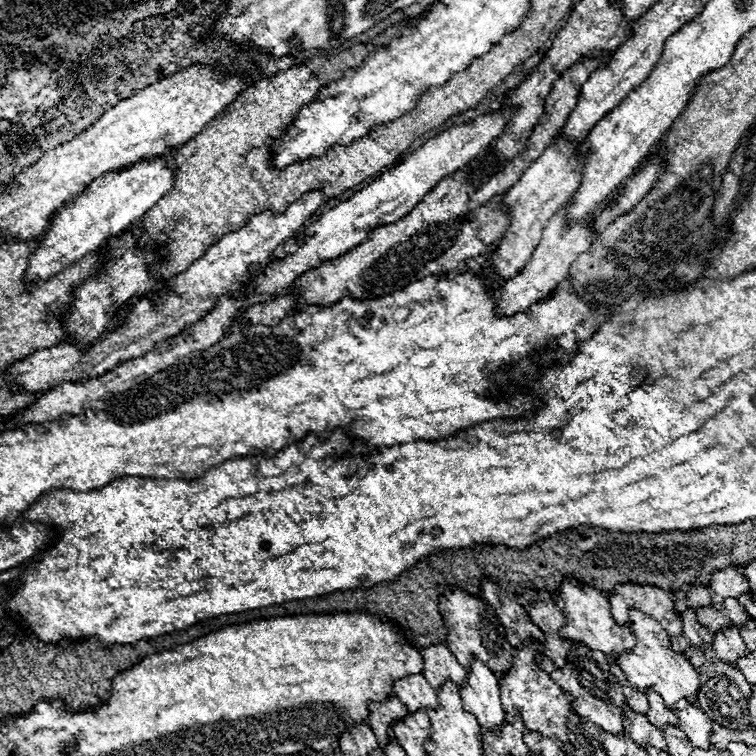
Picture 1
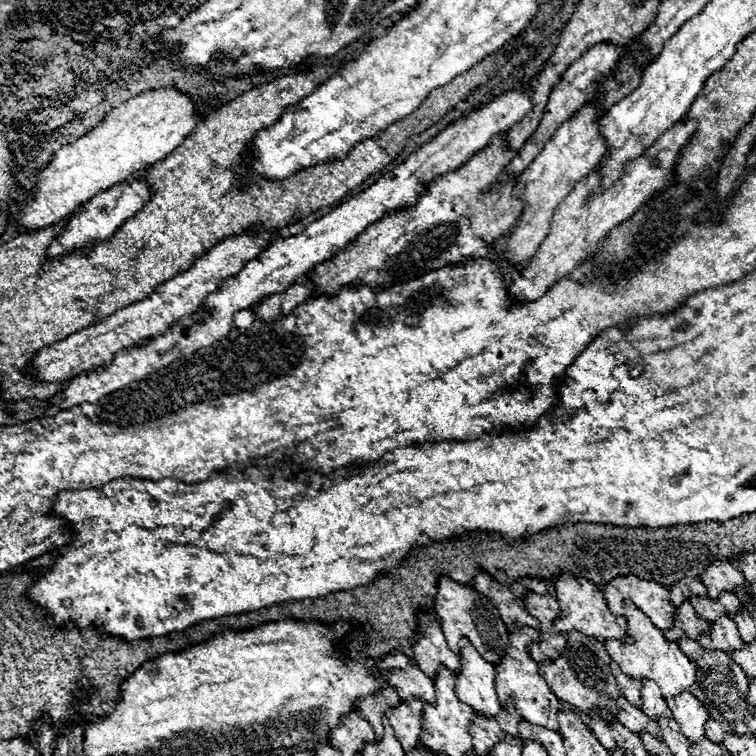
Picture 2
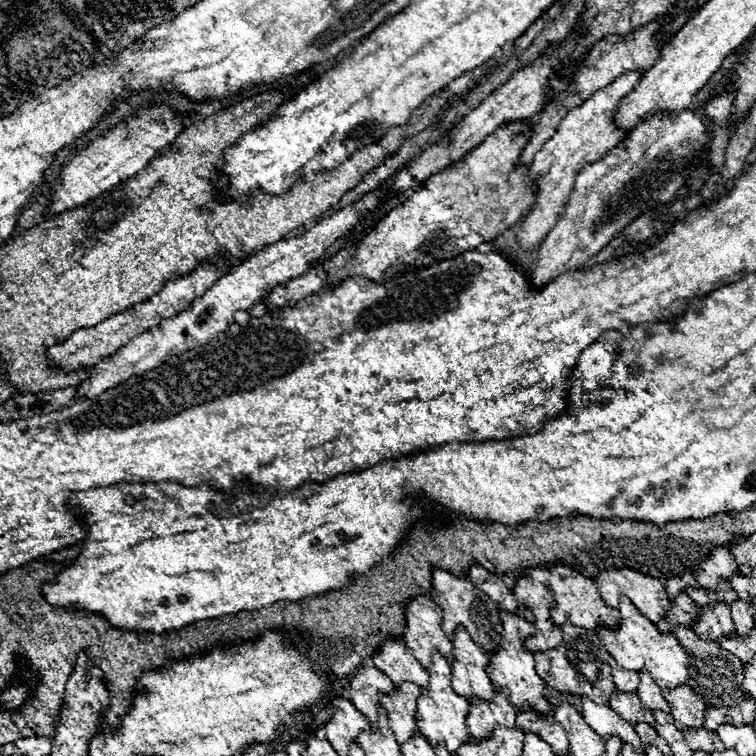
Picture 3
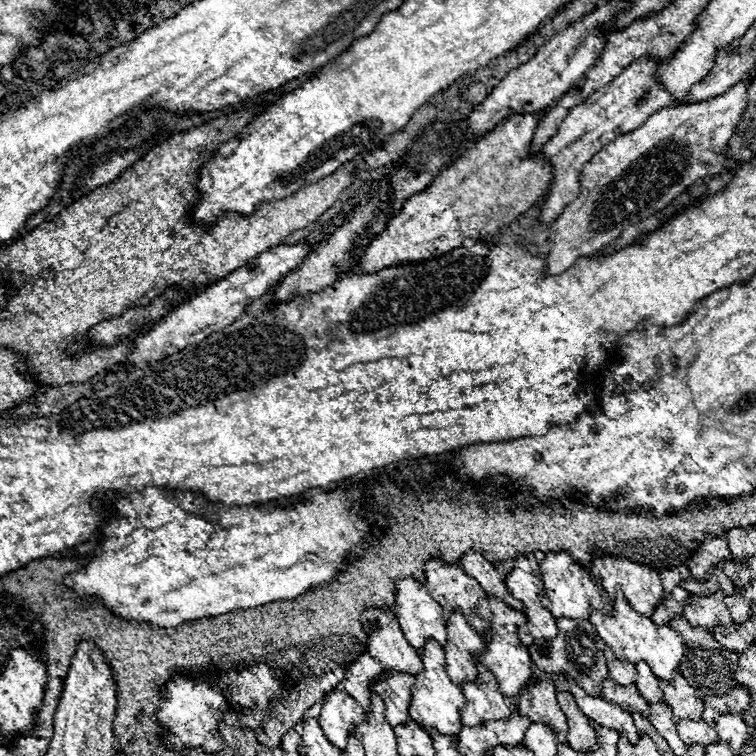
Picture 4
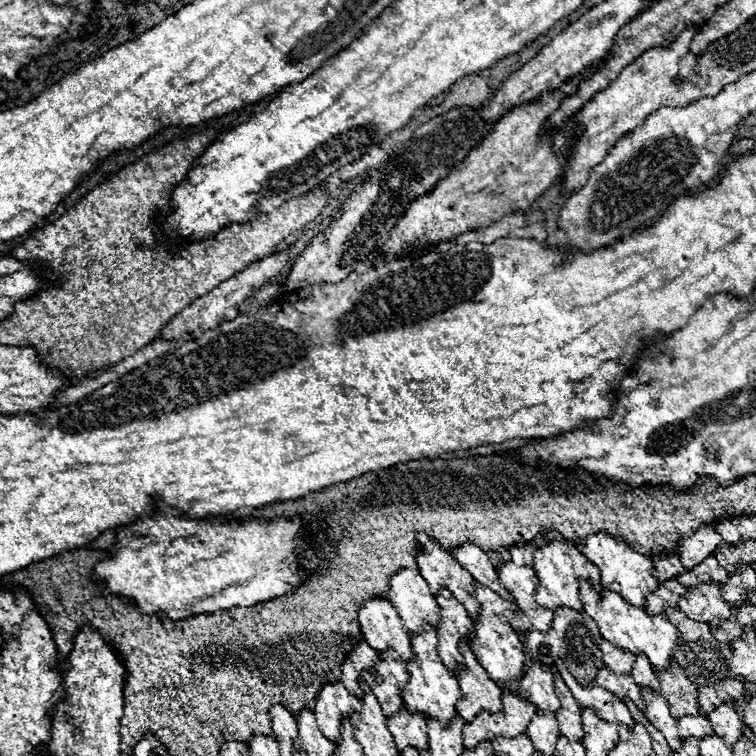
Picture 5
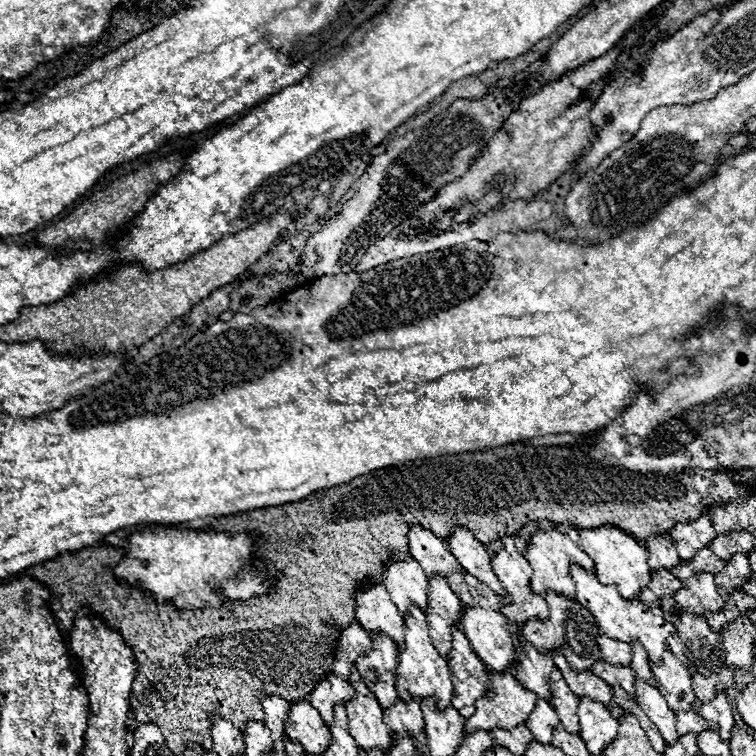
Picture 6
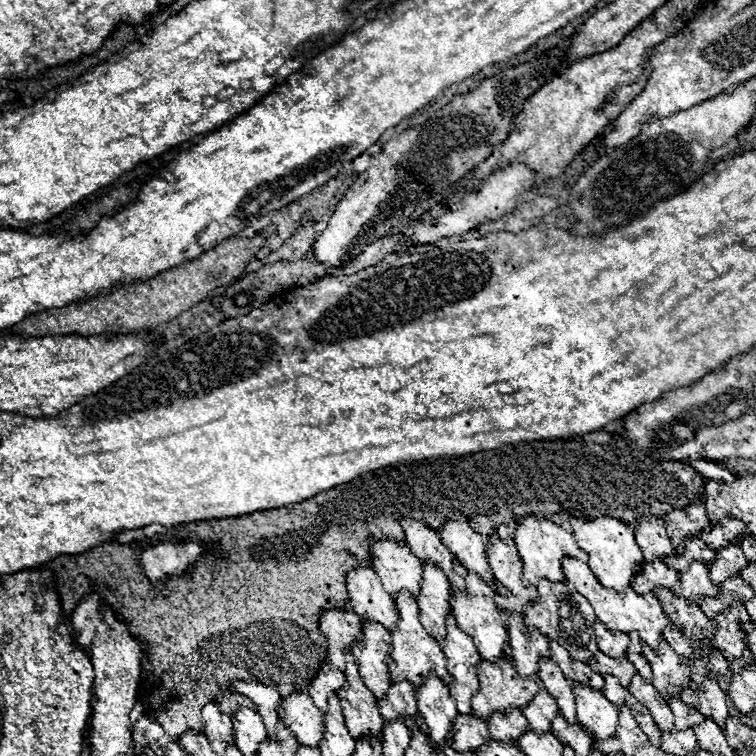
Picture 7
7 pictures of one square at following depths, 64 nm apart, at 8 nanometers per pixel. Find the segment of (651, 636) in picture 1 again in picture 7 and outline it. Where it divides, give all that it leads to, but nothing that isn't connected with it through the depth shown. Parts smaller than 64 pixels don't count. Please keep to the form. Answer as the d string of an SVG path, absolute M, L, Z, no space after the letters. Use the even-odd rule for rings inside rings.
M564 558L562 560L562 568L564 568L568 580L574 584L576 592L588 600L588 604L596 612L596 618L602 624L606 624L608 630L620 632L620 634L626 634L626 636L630 636L630 632L638 632L640 640L646 642L654 654L658 654L658 642L662 640L662 630L670 624L670 620L666 618L666 614L662 610L662 604L660 604L660 600L654 594L652 596L640 596L632 588L628 588L626 592L620 594L620 592L616 592L612 588L604 588L594 578L594 574L590 572L588 564L578 562L574 558Z

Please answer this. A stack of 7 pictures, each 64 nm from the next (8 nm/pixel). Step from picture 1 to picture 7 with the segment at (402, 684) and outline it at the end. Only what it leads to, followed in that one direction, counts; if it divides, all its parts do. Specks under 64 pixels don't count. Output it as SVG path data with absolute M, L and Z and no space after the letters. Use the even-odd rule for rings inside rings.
M372 568L352 570L348 574L346 588L350 604L360 620L378 622L388 630L398 628L398 608Z

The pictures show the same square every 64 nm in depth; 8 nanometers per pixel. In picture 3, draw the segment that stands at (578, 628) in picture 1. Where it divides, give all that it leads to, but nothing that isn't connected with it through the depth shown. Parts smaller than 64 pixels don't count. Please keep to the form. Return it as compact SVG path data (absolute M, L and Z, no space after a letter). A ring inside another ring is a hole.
M558 562L550 568L550 580L548 586L552 590L552 596L556 600L556 608L552 610L552 622L554 626L564 626L564 624L572 624L572 626L580 626L586 630L598 630L598 626L602 624L608 630L616 630L620 626L620 612L614 608L608 608L606 602L602 600L594 580L574 572L570 566Z

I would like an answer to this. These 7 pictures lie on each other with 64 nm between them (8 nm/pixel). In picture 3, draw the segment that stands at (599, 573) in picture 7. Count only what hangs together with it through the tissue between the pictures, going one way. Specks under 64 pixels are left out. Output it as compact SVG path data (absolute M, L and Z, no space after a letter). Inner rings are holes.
M630 568L600 572L596 576L598 590L602 594L602 600L610 608L620 608L618 598L620 594L628 596L632 604L654 624L660 624L666 612L672 608L666 588L660 580L654 580L650 576L642 576Z

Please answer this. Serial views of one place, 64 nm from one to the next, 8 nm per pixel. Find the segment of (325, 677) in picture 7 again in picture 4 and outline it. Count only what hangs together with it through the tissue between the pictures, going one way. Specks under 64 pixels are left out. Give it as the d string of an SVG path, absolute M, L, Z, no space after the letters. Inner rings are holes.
M338 690L328 692L326 702L320 710L320 728L324 736L340 750L344 752L348 736L356 730L358 724L366 722L364 710L346 694L340 694Z

